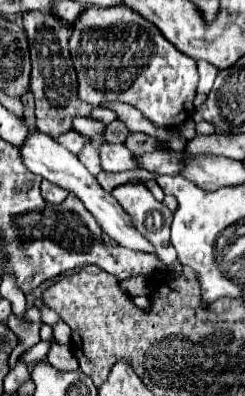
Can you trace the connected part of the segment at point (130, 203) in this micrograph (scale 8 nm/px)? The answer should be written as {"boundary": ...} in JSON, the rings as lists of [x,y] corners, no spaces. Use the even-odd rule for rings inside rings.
{"boundary":[[[123,184],[111,194],[131,216],[135,228],[155,246],[155,254],[165,264],[173,264],[177,260],[177,252],[169,240],[169,226],[173,220],[171,210],[157,202],[143,184]]]}

